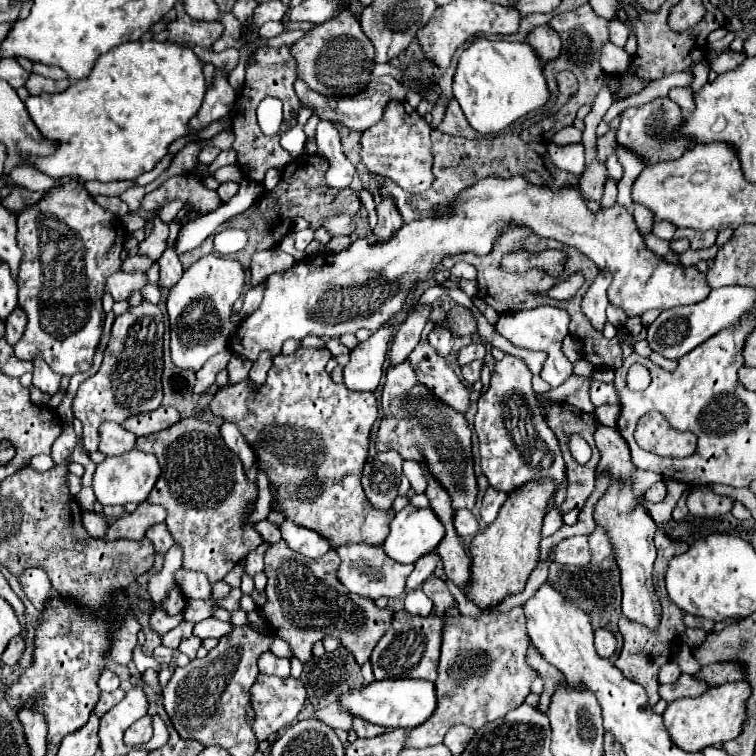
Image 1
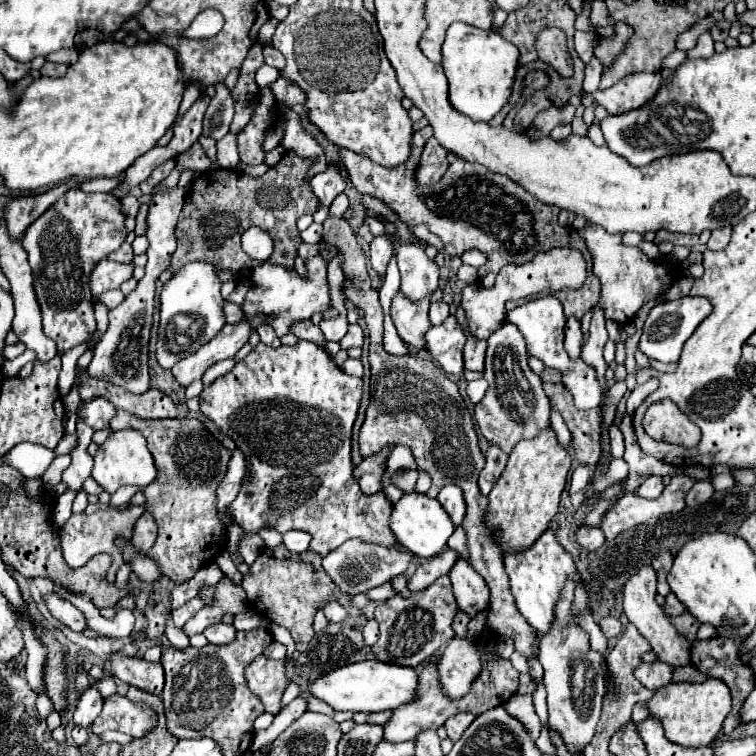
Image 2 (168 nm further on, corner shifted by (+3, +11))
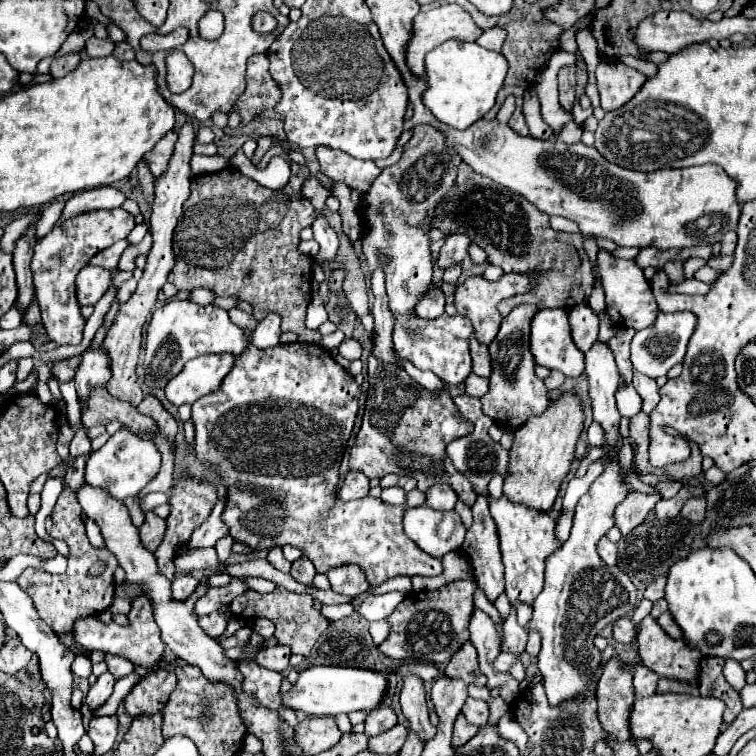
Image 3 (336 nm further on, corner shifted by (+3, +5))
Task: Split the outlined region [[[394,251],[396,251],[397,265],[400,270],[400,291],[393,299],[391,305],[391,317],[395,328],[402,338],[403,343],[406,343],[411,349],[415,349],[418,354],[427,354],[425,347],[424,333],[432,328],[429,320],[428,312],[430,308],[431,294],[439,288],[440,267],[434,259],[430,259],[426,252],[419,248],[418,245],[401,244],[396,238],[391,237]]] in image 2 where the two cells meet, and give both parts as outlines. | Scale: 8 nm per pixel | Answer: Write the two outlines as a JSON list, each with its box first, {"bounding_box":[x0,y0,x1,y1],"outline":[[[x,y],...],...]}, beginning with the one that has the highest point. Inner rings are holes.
[{"bounding_box":[391,237,440,301],"outline":[[[391,237],[400,270],[400,291],[411,301],[418,301],[439,288],[440,267],[418,245],[401,244]]]},{"bounding_box":[391,291,432,355],"outline":[[[401,291],[391,305],[391,317],[400,338],[421,355],[427,354],[424,333],[432,328],[428,316],[429,308],[430,297],[411,301]]]}]

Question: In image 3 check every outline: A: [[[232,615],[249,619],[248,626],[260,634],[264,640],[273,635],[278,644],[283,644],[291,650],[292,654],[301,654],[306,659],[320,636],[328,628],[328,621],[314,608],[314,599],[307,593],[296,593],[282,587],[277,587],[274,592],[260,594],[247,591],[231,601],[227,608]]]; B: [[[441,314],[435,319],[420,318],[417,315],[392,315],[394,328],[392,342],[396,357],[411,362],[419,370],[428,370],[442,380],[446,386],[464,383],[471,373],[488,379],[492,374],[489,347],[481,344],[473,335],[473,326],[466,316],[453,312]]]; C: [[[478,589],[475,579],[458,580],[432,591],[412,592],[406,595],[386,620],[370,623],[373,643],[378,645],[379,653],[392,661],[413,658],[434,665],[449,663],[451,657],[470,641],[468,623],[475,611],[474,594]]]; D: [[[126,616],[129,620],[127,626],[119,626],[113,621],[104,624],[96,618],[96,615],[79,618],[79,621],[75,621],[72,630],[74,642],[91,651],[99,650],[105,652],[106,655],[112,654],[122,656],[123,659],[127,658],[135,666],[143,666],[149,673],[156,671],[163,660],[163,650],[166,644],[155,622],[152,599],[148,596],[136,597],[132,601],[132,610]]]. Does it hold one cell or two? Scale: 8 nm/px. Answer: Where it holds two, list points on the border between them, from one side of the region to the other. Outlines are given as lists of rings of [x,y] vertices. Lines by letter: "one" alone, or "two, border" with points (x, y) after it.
A: two, border (249, 620), (252, 618), (267, 618), (273, 624), (274, 634)
B: two, border (472, 333), (469, 337), (472, 372)
C: two, border (385, 621), (389, 624), (389, 632), (387, 637), (378, 645)
D: one

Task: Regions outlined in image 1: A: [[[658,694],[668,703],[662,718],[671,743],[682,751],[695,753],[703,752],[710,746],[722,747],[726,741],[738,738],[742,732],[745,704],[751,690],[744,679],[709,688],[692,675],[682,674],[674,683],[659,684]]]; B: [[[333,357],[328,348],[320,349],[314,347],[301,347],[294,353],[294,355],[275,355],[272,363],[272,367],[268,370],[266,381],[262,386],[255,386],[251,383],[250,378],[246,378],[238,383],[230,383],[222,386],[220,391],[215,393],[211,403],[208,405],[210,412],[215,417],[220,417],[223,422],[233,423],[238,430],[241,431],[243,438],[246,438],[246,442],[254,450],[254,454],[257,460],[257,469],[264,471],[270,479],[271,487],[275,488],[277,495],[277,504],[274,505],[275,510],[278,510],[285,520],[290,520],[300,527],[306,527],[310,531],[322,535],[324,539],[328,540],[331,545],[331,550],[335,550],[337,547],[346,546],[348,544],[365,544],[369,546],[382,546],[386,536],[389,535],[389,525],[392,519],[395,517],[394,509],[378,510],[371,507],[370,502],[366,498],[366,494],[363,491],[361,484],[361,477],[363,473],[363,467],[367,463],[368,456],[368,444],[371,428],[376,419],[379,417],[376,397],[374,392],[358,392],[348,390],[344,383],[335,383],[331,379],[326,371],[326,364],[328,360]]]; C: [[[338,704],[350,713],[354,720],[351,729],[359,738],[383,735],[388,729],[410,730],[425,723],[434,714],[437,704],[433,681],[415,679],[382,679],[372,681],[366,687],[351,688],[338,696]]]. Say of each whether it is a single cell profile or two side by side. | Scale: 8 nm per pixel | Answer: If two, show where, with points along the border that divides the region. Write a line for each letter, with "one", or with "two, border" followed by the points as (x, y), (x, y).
A: two, border (708, 688), (696, 696), (683, 696), (672, 700), (668, 704)
B: one
C: two, border (354, 718), (363, 718), (368, 722), (381, 725), (386, 730)

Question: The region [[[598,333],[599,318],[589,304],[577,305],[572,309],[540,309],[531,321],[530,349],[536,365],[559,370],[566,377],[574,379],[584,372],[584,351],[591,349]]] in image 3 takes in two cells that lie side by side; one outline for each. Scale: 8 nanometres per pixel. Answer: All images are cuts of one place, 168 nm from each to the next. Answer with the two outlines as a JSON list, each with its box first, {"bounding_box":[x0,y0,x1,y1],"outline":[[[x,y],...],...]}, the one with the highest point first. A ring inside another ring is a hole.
[{"bounding_box":[568,304,599,351],"outline":[[[589,304],[577,305],[570,309],[568,316],[573,341],[581,351],[588,351],[597,341],[599,318]]]},{"bounding_box":[530,308,584,379],"outline":[[[564,308],[540,309],[531,321],[530,349],[536,365],[549,370],[559,370],[566,377],[574,379],[584,372],[584,351],[581,351],[573,341],[569,313],[570,309]]]}]

